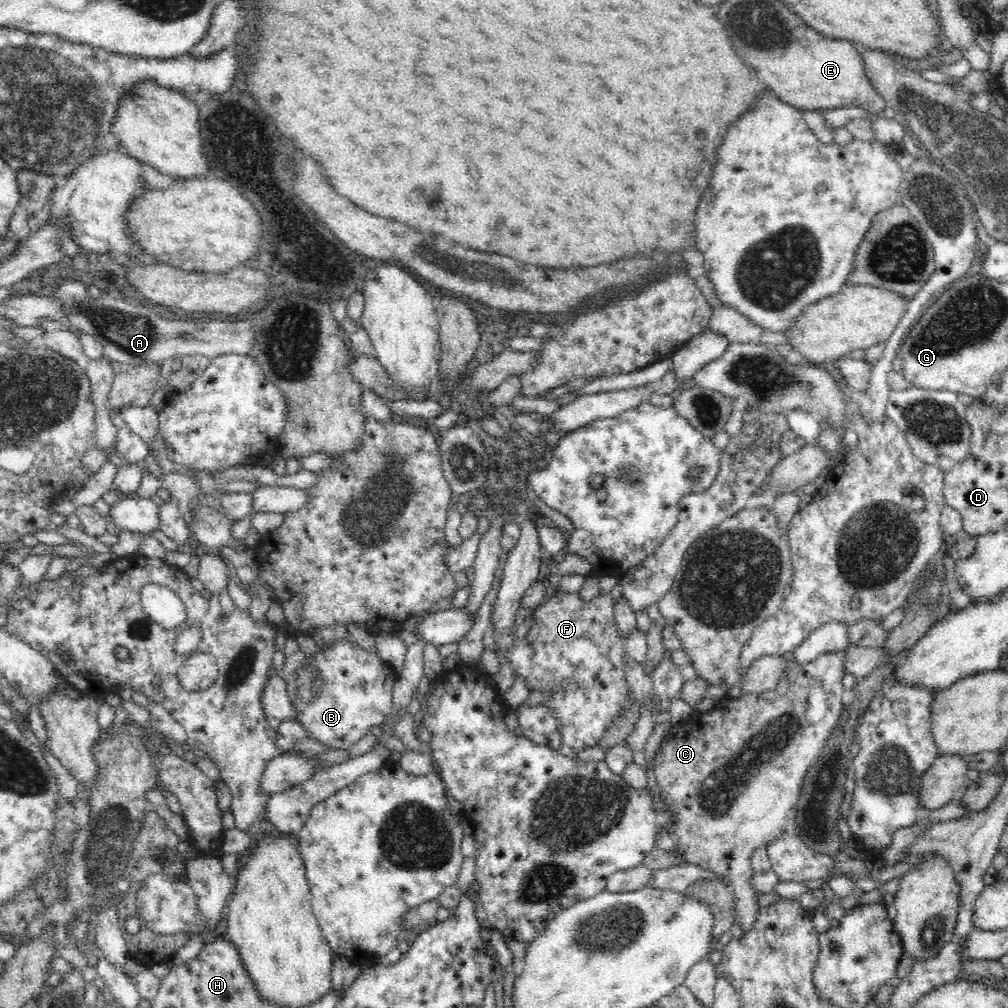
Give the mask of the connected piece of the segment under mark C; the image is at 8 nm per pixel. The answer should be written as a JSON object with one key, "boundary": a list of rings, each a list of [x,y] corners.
{"boundary":[[[842,649],[824,653],[806,664],[797,663],[790,667],[788,690],[784,695],[778,694],[774,700],[764,699],[760,694],[756,693],[742,693],[739,697],[730,696],[722,700],[717,700],[715,707],[710,713],[695,711],[690,718],[678,724],[675,723],[671,725],[665,733],[665,738],[660,748],[655,752],[655,757],[653,758],[654,776],[659,788],[659,796],[668,798],[670,801],[665,804],[665,808],[671,812],[671,823],[667,826],[667,830],[676,841],[676,847],[682,850],[684,860],[700,868],[705,868],[710,872],[723,874],[723,878],[728,882],[735,897],[734,923],[743,930],[744,935],[754,926],[754,922],[756,922],[756,918],[758,918],[758,910],[760,907],[758,906],[758,892],[754,890],[752,881],[750,881],[752,880],[752,872],[754,871],[751,865],[752,853],[762,845],[767,846],[769,843],[778,840],[784,832],[795,829],[795,820],[798,812],[797,804],[802,794],[804,778],[806,778],[806,775],[808,775],[808,772],[816,763],[816,759],[820,756],[822,748],[824,748],[831,733],[835,730],[835,726],[839,721],[839,716],[845,707],[842,703],[842,692],[845,690],[844,687],[842,687],[842,678],[844,678],[846,674],[844,670],[844,656],[846,656],[846,650]]]}

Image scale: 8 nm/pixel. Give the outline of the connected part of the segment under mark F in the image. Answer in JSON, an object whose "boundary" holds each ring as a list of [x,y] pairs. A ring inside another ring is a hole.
{"boundary":[[[559,589],[547,602],[527,613],[534,616],[534,624],[530,626],[524,639],[517,641],[506,656],[510,659],[515,674],[525,678],[530,690],[542,690],[550,694],[543,704],[559,720],[563,744],[575,751],[594,748],[626,706],[628,690],[631,690],[626,681],[628,662],[634,660],[636,664],[646,666],[647,636],[637,627],[628,636],[622,636],[618,632],[614,617],[614,598],[611,593],[599,593],[594,599],[586,601],[579,593],[568,593]]]}

